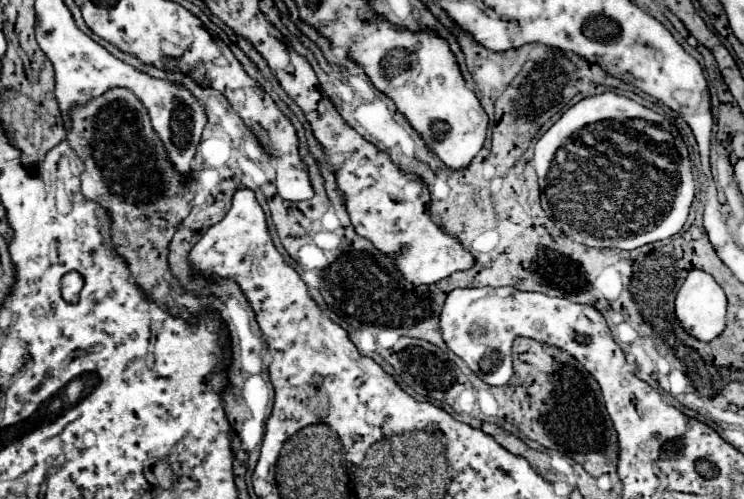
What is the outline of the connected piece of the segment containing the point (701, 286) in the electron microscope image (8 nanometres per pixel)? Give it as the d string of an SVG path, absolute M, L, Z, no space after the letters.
M691 271L681 285L675 299L675 315L679 323L699 341L713 341L725 329L725 313L727 313L727 297L721 285L705 271Z

